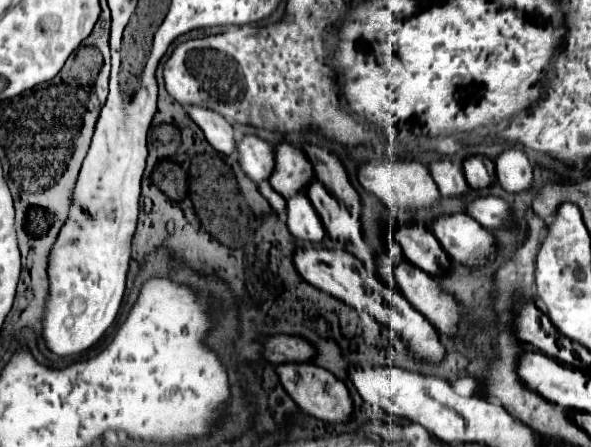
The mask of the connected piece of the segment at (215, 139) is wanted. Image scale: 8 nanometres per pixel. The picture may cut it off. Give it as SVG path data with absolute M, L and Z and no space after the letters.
M187 105L185 111L201 127L201 131L207 137L207 141L219 153L225 153L225 155L233 155L235 153L233 127L223 119L223 115L211 111L207 107L195 107L195 105Z

